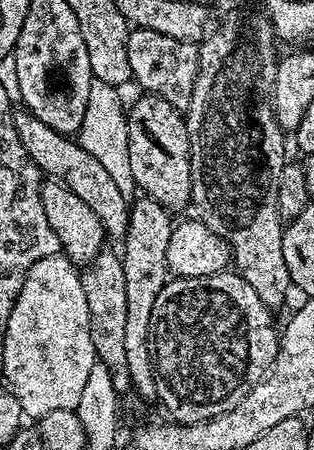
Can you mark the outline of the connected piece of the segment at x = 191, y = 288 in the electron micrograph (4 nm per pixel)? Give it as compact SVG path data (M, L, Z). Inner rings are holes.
M227 269L220 273L212 273L208 277L192 277L191 279L171 278L160 289L160 297L156 297L156 303L152 305L152 321L150 322L150 363L154 367L154 395L162 402L162 407L167 411L169 418L176 423L195 423L204 421L208 417L216 417L232 405L236 405L245 397L258 382L266 376L270 366L274 364L274 358L278 352L279 332L274 331L274 319L271 308L256 297L252 285L245 283L233 270Z

